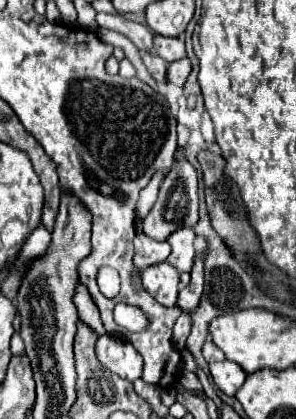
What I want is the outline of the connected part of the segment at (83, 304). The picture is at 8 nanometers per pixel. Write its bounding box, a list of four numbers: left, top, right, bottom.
[75,283,107,337]

